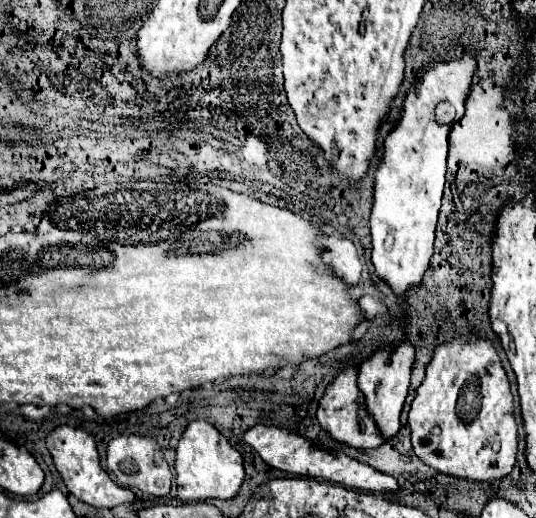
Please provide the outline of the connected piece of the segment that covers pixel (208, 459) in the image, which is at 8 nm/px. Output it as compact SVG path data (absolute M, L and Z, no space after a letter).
M192 421L176 447L176 485L180 501L232 499L238 495L244 481L242 455L228 443L228 439L208 421Z

